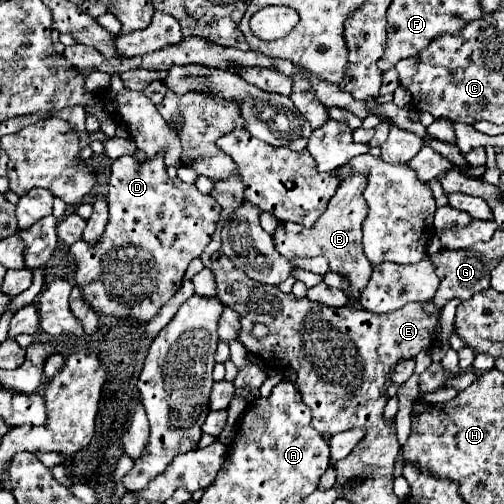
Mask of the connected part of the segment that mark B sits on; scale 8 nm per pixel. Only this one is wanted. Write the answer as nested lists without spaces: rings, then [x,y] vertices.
[[[355,173],[341,183],[329,207],[325,209],[325,213],[319,217],[319,221],[313,227],[307,229],[297,223],[279,223],[273,233],[275,249],[289,261],[293,257],[317,257],[317,255],[327,257],[331,271],[337,271],[349,277],[351,291],[355,297],[359,297],[361,289],[367,285],[367,279],[373,271],[373,265],[365,257],[363,245],[361,245],[361,223],[367,217],[367,203],[363,199],[365,187],[367,187],[365,175]]]

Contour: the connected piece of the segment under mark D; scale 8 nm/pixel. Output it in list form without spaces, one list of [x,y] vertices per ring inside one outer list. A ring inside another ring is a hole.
[[[163,153],[149,161],[139,163],[131,155],[123,155],[113,161],[109,177],[109,223],[97,245],[89,245],[83,239],[69,247],[71,257],[77,263],[75,281],[85,295],[85,301],[101,315],[133,317],[137,321],[151,321],[159,309],[179,291],[183,275],[191,259],[199,257],[209,245],[217,227],[221,207],[211,195],[201,193],[195,185],[179,179],[169,179],[165,171]]]

